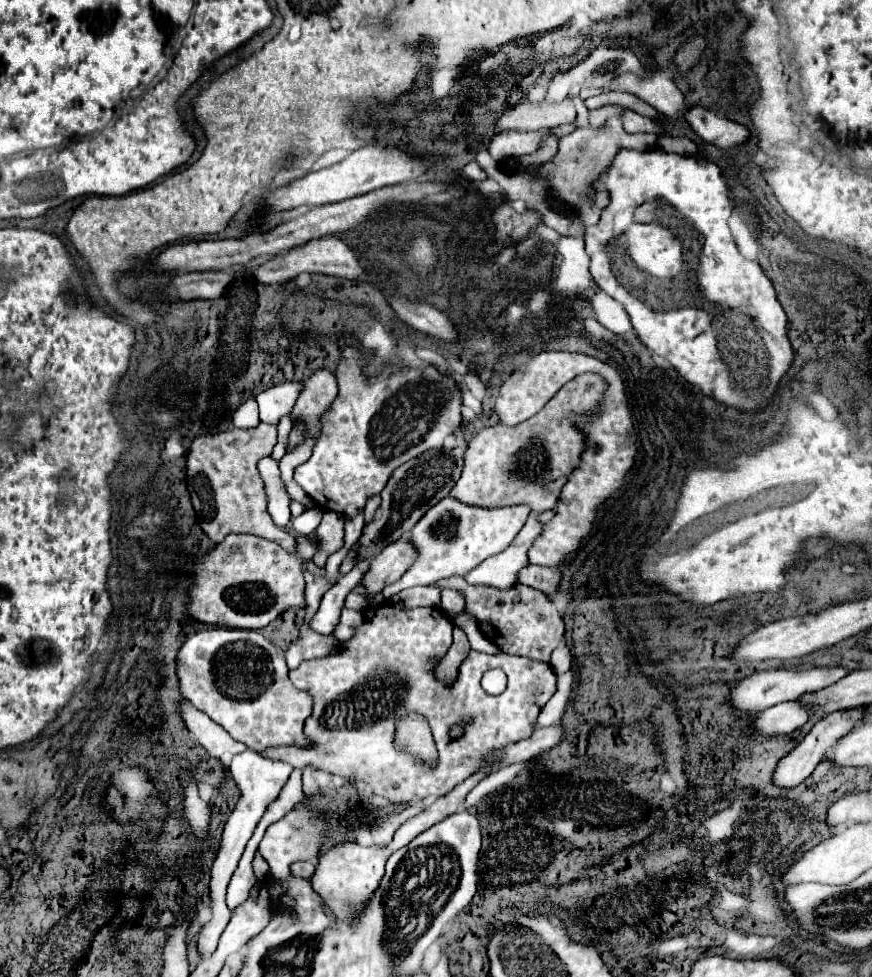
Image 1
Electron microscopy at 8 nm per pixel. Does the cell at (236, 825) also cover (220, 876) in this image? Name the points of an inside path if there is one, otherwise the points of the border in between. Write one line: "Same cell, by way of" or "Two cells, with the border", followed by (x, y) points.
Same cell, by way of (228, 851)

